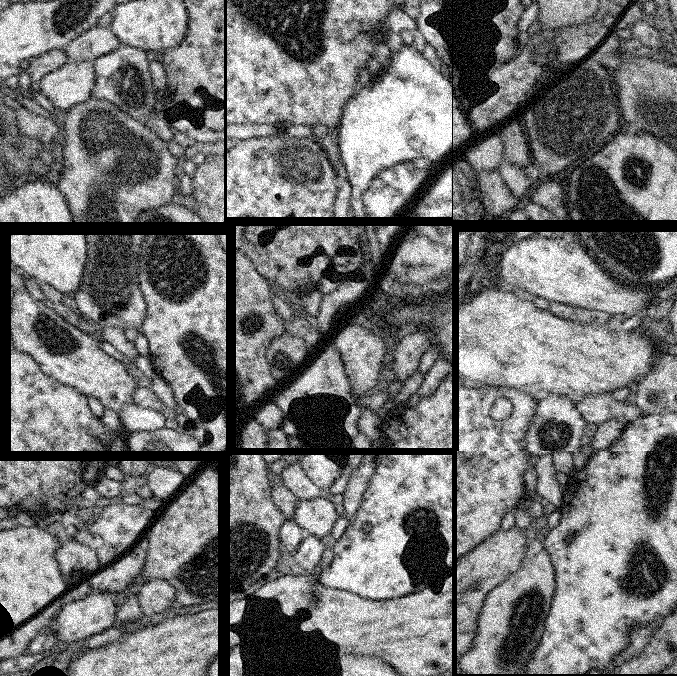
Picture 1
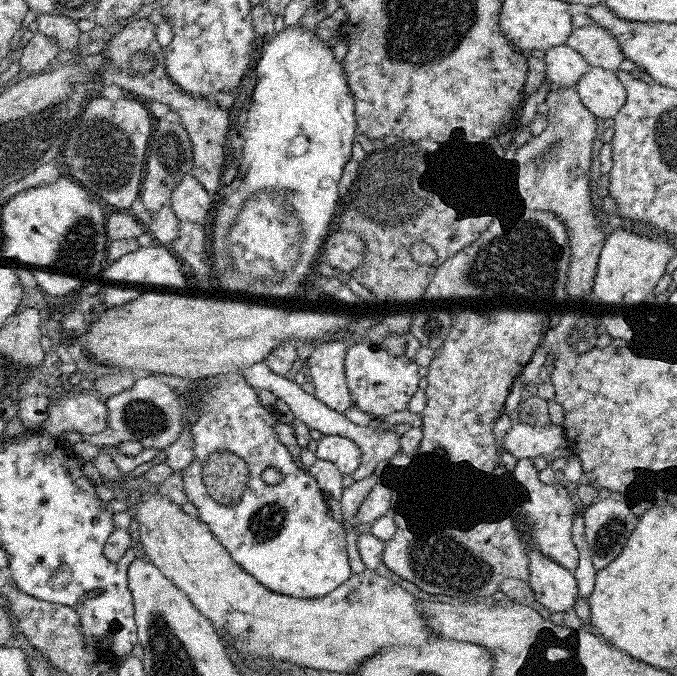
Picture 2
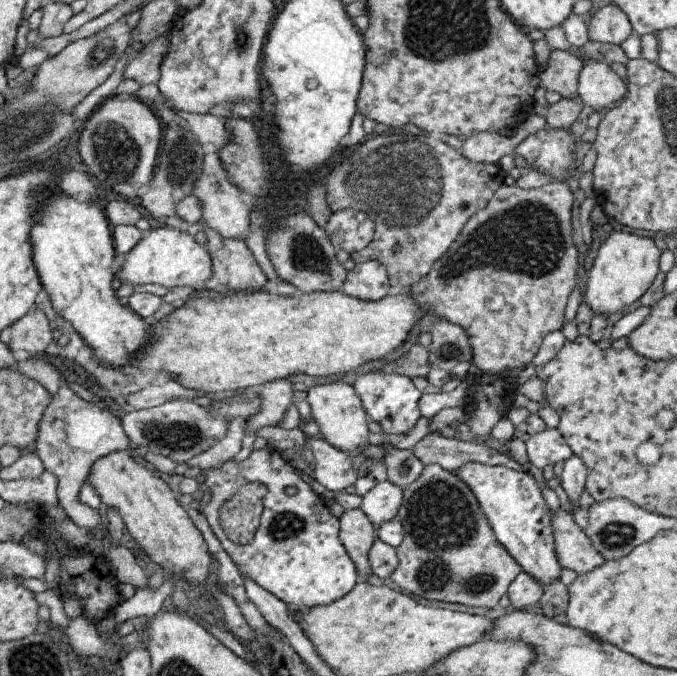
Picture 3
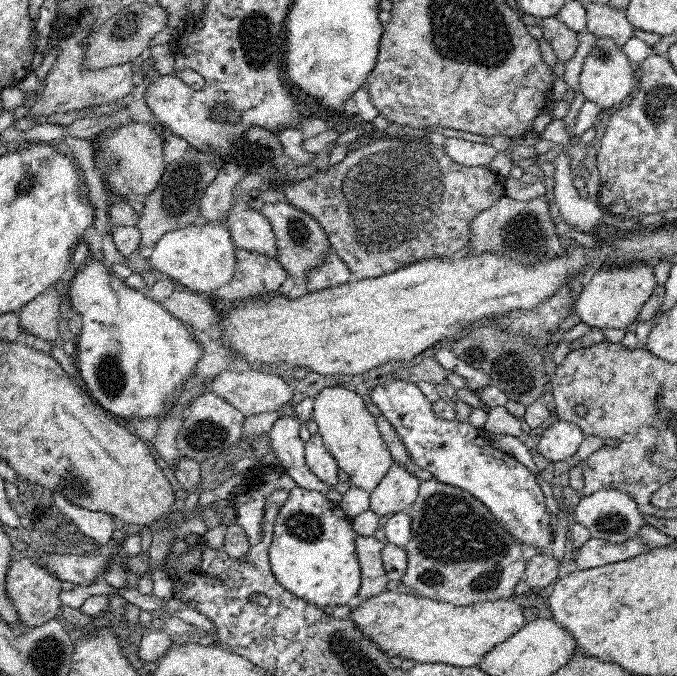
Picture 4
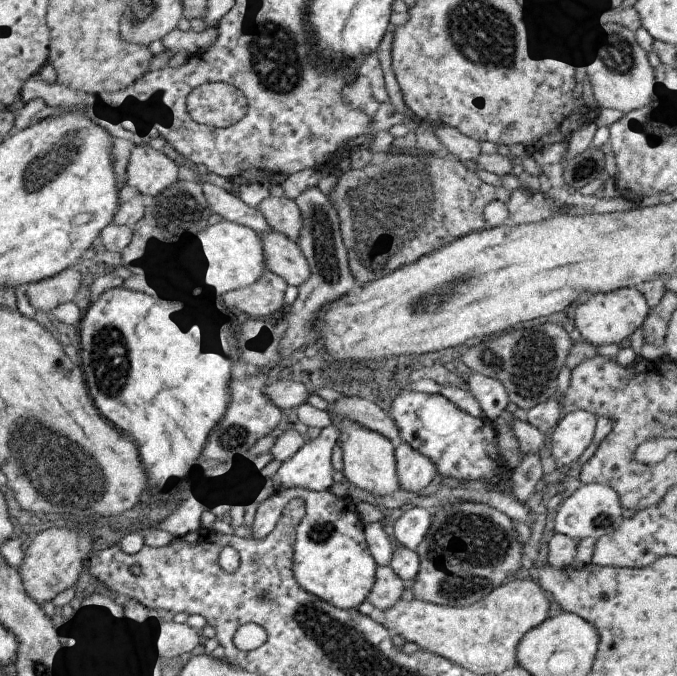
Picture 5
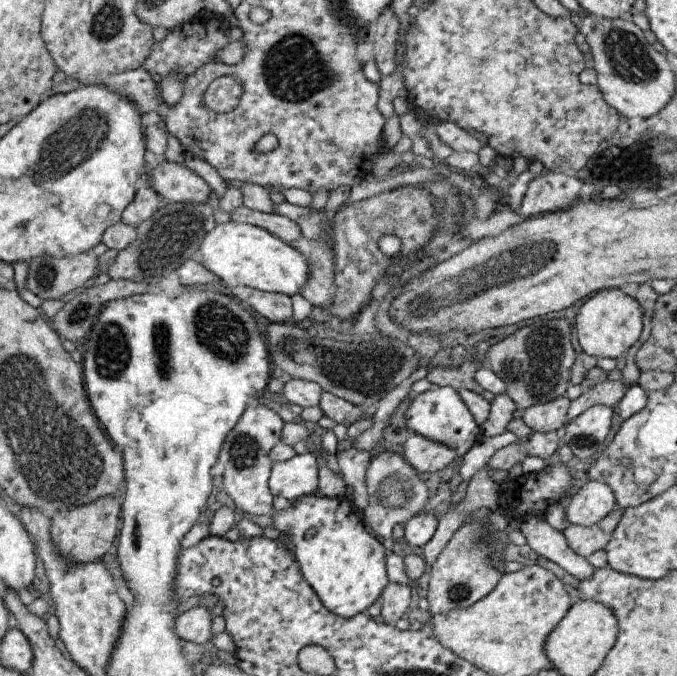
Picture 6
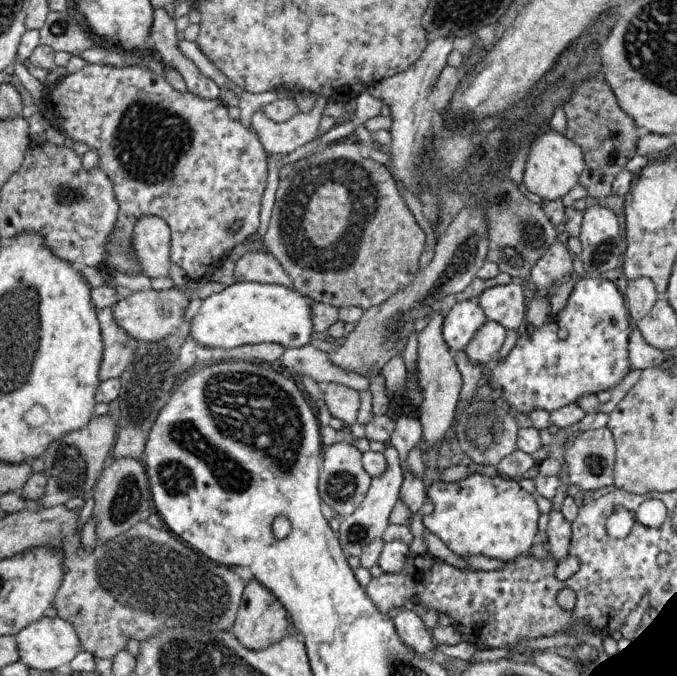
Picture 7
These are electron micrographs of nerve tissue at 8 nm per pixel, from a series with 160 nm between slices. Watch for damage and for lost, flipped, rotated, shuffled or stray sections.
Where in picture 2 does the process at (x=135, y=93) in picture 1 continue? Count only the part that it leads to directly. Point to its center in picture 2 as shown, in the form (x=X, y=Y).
(x=563, y=67)

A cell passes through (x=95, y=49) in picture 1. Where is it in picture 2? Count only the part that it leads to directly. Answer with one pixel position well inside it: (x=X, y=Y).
(x=599, y=49)

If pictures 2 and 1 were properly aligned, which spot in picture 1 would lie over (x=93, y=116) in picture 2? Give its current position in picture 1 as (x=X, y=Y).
(x=574, y=84)

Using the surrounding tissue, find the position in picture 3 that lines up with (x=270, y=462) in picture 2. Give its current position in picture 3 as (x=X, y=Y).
(x=269, y=475)

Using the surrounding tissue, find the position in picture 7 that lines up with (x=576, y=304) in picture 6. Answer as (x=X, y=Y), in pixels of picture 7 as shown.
(x=501, y=162)

